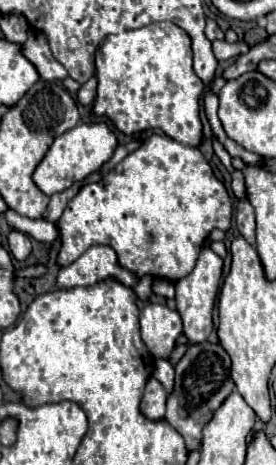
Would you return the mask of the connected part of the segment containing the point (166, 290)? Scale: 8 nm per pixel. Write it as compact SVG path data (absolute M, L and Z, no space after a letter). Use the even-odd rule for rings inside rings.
M154 279L152 291L156 295L162 295L166 299L172 299L174 297L174 283L172 281L166 281L166 279Z

